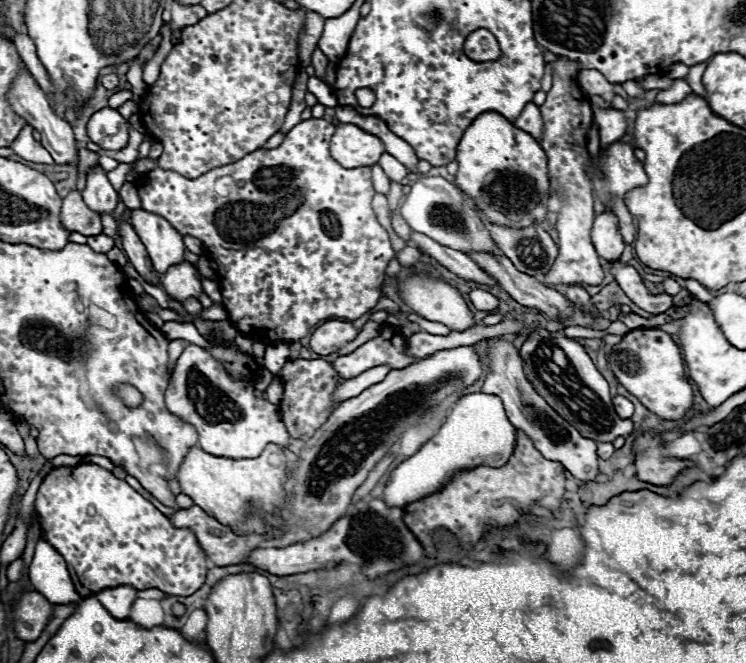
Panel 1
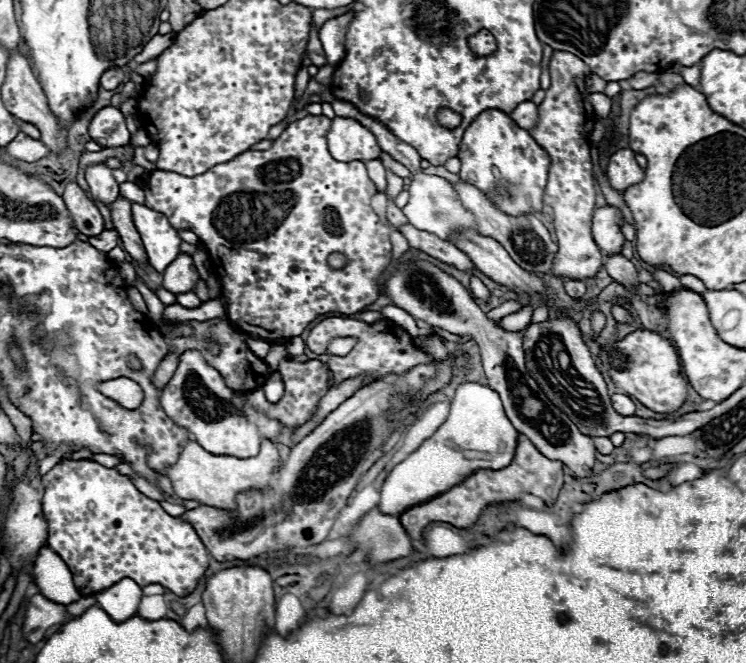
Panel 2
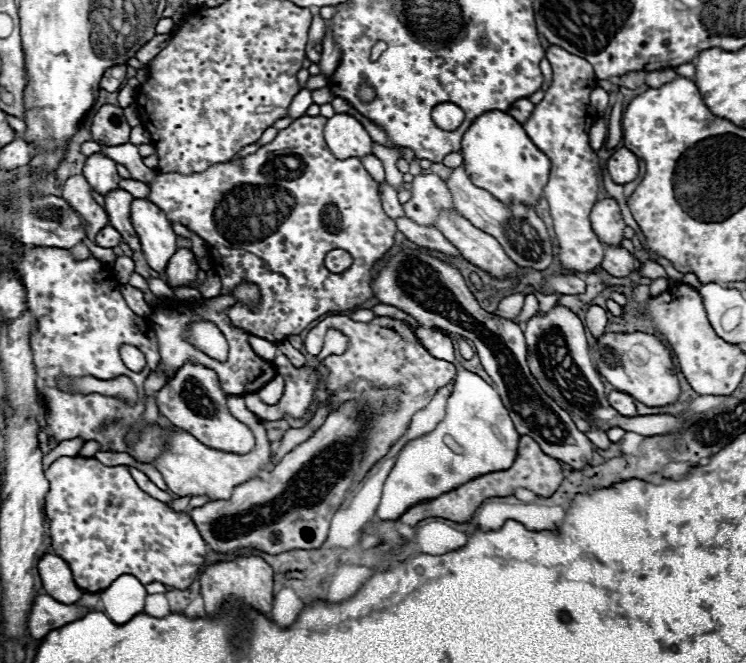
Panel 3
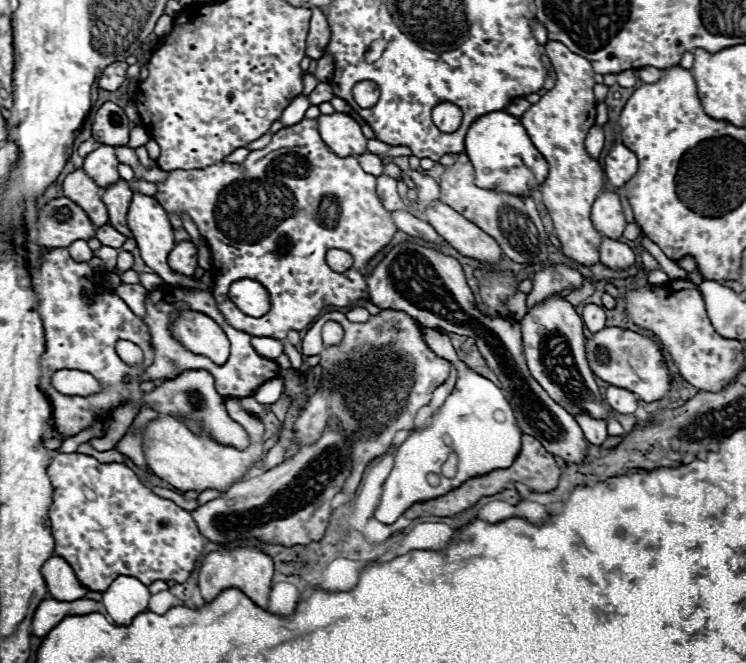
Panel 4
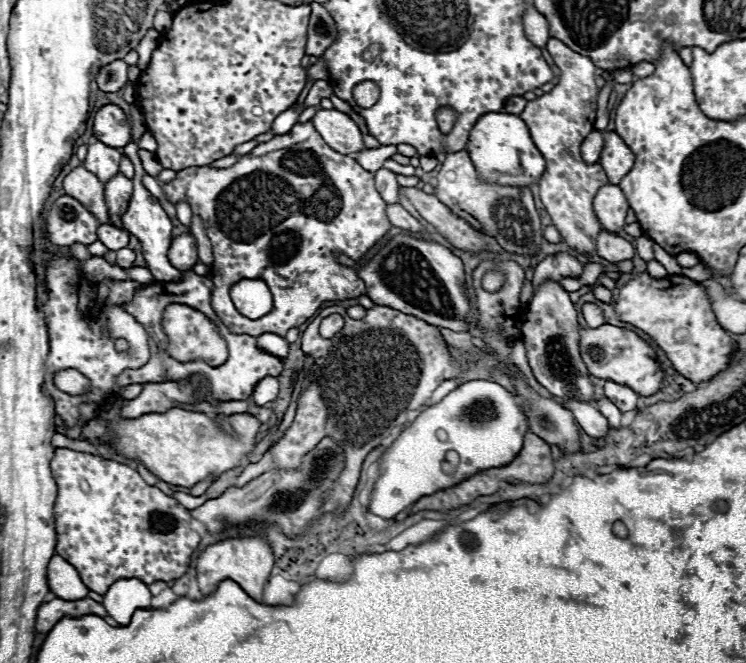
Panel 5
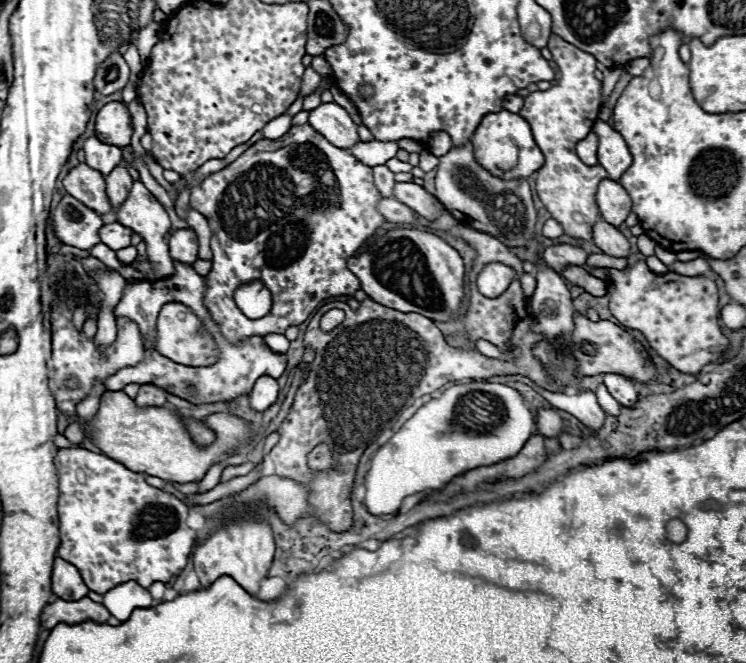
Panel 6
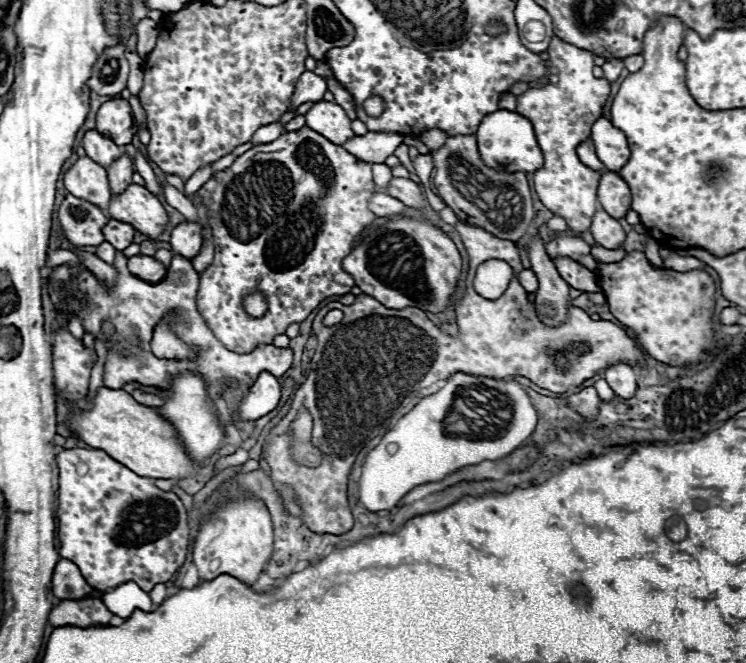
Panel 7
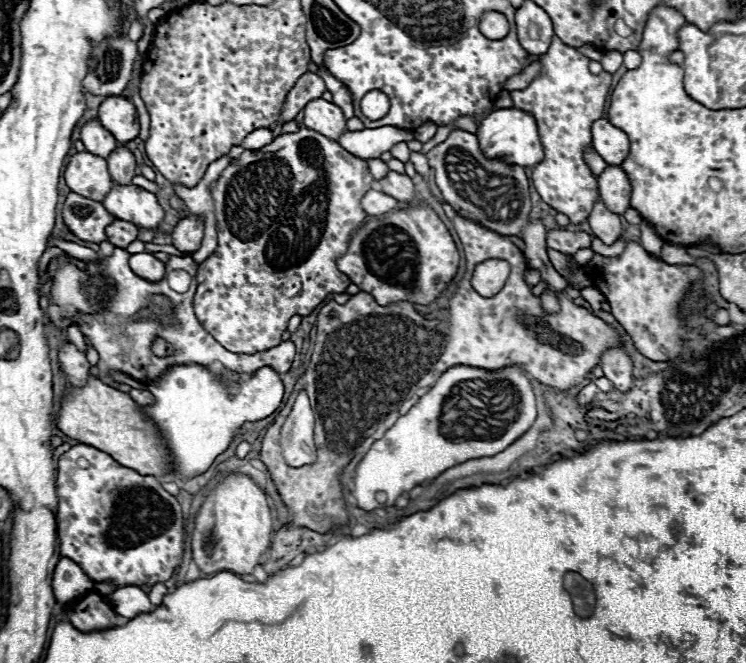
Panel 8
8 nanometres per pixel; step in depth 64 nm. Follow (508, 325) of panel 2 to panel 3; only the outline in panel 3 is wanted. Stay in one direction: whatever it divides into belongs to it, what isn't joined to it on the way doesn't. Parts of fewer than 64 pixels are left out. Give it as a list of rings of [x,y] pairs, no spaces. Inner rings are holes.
[[[532,294],[532,296],[526,296],[526,302],[524,302],[524,308],[522,308],[522,314],[514,320],[516,324],[524,324],[528,318],[532,318],[534,314],[538,312],[538,298],[536,298],[536,294]]]

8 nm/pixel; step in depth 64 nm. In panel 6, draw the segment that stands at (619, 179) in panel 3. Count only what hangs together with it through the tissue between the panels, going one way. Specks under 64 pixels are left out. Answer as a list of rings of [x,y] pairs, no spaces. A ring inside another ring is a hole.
[[[598,120],[592,132],[598,136],[598,162],[606,168],[612,180],[618,180],[632,164],[632,156],[624,138],[604,120]]]

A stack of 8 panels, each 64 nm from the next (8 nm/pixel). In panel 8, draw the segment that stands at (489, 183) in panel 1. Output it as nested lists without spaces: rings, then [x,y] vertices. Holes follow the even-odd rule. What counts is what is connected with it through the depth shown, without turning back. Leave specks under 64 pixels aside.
[[[496,108],[486,118],[480,120],[478,132],[480,148],[488,158],[502,158],[508,164],[520,164],[520,166],[534,166],[542,160],[542,144],[536,128],[536,120],[530,112],[518,110],[518,108]]]

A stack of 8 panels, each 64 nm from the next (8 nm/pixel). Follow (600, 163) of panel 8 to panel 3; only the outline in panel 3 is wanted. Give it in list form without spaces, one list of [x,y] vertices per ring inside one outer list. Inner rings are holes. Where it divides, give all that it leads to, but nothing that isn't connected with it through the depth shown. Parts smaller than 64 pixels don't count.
[[[598,120],[590,128],[590,146],[592,146],[592,150],[598,152],[600,146],[604,144],[604,140],[606,140],[606,124],[604,124],[604,120]]]

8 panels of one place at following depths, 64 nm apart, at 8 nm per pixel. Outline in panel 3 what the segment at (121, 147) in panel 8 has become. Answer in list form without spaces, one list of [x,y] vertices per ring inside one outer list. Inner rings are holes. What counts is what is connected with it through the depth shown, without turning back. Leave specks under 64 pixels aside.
[[[116,188],[112,192],[108,192],[104,196],[104,202],[106,202],[106,212],[110,216],[110,226],[114,226],[124,242],[130,244],[132,250],[140,250],[140,242],[138,242],[138,236],[130,224],[130,204],[132,204],[134,196],[122,188]]]

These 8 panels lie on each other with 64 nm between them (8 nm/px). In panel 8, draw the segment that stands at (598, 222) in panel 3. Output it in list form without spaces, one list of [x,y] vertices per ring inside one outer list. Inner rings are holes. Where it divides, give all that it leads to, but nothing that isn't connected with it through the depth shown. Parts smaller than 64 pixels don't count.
[[[608,166],[598,178],[600,200],[614,214],[624,214],[630,208],[630,180],[620,166]]]

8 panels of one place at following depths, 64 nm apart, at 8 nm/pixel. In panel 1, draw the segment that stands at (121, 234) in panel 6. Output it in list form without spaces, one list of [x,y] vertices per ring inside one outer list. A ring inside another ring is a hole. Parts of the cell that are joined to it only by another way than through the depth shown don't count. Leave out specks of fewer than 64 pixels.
[[[100,234],[100,236],[88,236],[88,246],[96,252],[102,252],[106,254],[108,250],[114,248],[114,238],[106,236],[106,234]]]

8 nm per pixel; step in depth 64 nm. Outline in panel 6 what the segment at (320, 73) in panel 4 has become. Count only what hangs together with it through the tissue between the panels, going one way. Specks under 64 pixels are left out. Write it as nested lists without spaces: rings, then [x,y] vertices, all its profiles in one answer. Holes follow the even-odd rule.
[[[306,70],[304,72],[304,76],[302,76],[302,86],[300,86],[300,96],[302,98],[306,98],[306,96],[310,96],[312,92],[316,92],[316,88],[320,86],[320,82],[322,82],[322,76],[318,74],[318,72],[314,72],[314,70]]]

